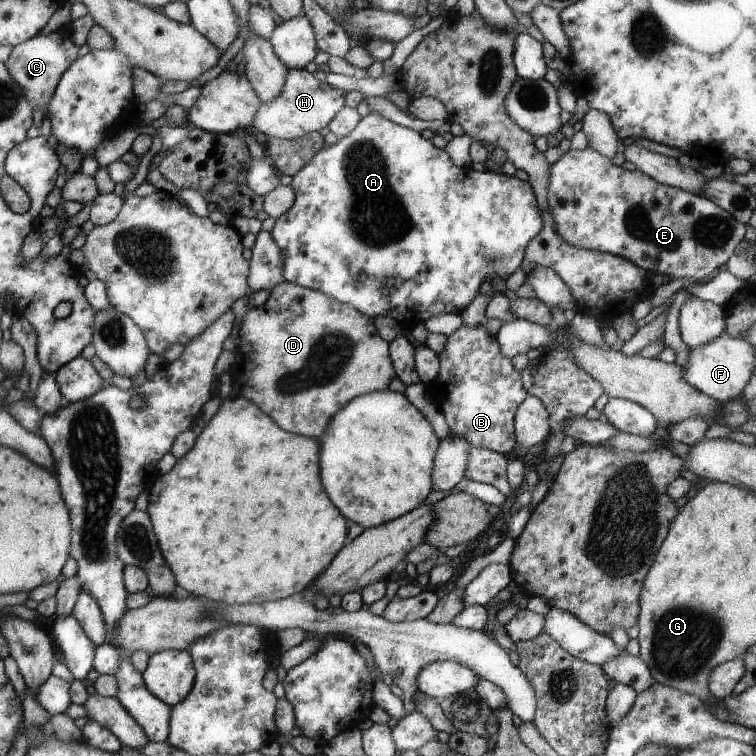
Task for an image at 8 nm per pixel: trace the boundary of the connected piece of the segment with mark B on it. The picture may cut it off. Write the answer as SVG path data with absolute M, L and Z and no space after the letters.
M462 323L448 336L439 358L438 378L425 386L425 392L444 414L452 434L460 436L472 447L490 449L510 457L517 443L515 416L529 392L511 358L500 352L496 335L488 332L486 324L479 327Z

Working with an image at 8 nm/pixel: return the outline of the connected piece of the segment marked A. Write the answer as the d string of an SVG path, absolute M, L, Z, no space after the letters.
M370 110L350 134L339 138L332 146L324 146L324 150L316 153L315 157L293 176L290 186L296 193L295 202L290 210L275 220L275 226L271 231L284 260L285 280L302 287L323 291L324 294L340 302L356 307L356 310L367 318L375 319L378 315L389 316L407 326L426 322L428 318L437 314L460 314L478 296L478 288L486 276L494 281L491 284L496 287L508 280L520 266L520 262L523 262L532 238L543 229L543 214L534 187L529 181L522 181L515 176L506 176L497 172L478 172L478 198L476 198L474 196L476 180L472 170L466 172L464 169L464 178L462 178L462 168L458 168L450 158L446 158L444 149L438 150L436 146L430 146L430 141L422 138L420 132L390 122L382 114Z

